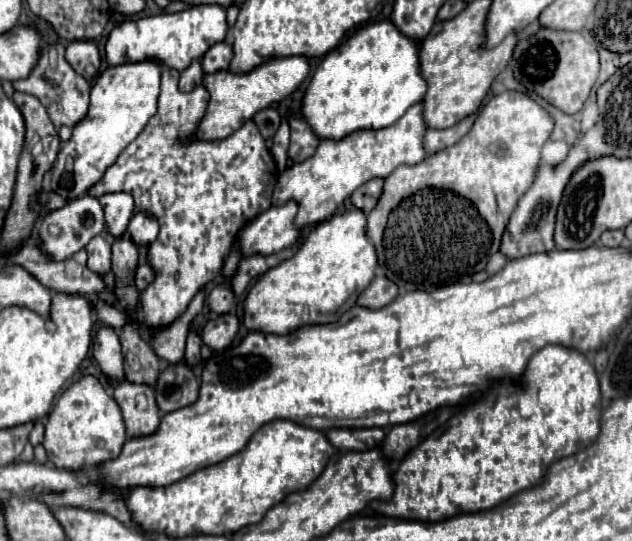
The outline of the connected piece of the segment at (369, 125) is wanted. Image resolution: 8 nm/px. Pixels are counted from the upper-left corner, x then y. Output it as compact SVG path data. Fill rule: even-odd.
M390 20L366 24L344 40L324 56L302 98L302 116L310 124L312 132L320 140L342 140L358 130L380 130L392 126L412 104L420 102L426 92L426 82L420 76L418 50L420 42L404 36Z

